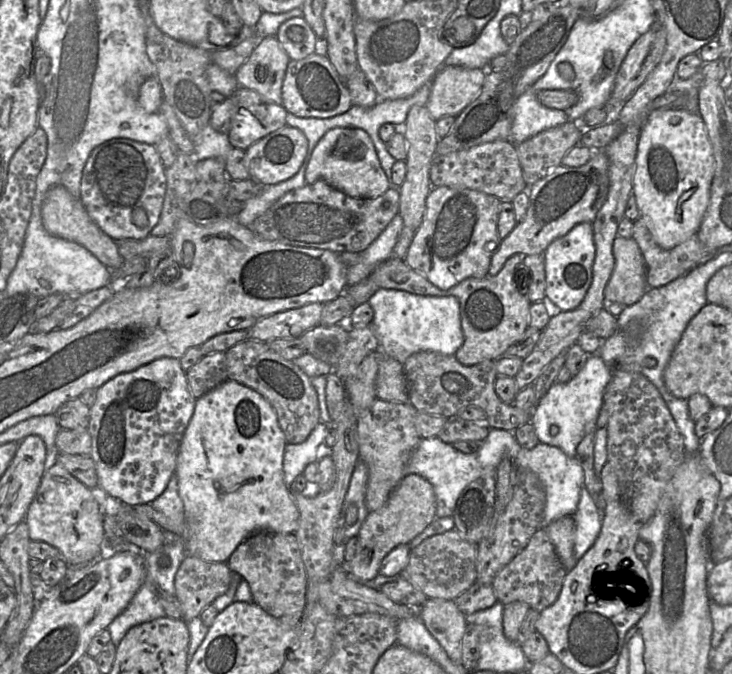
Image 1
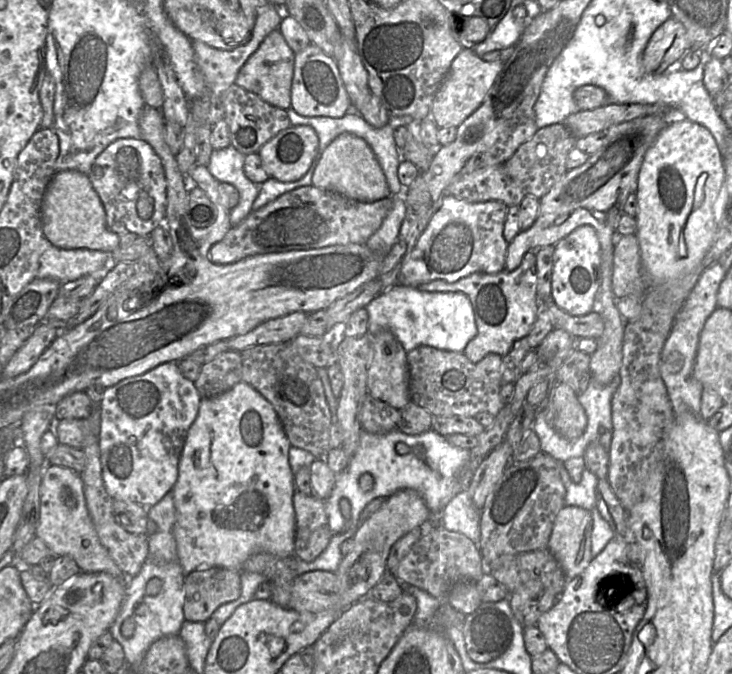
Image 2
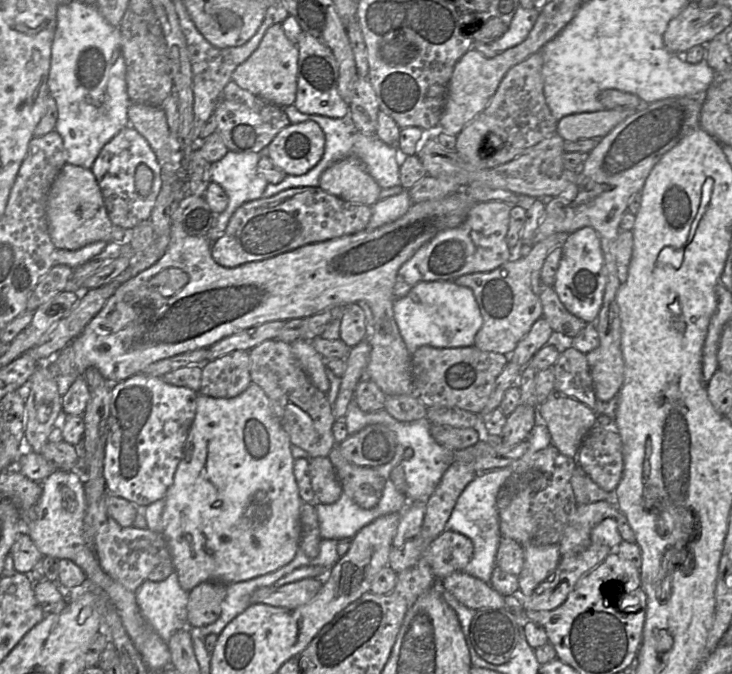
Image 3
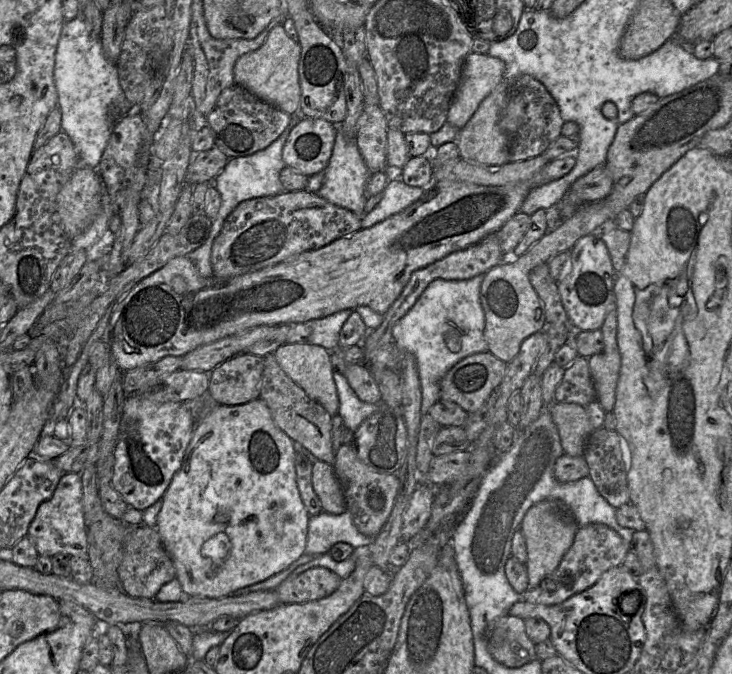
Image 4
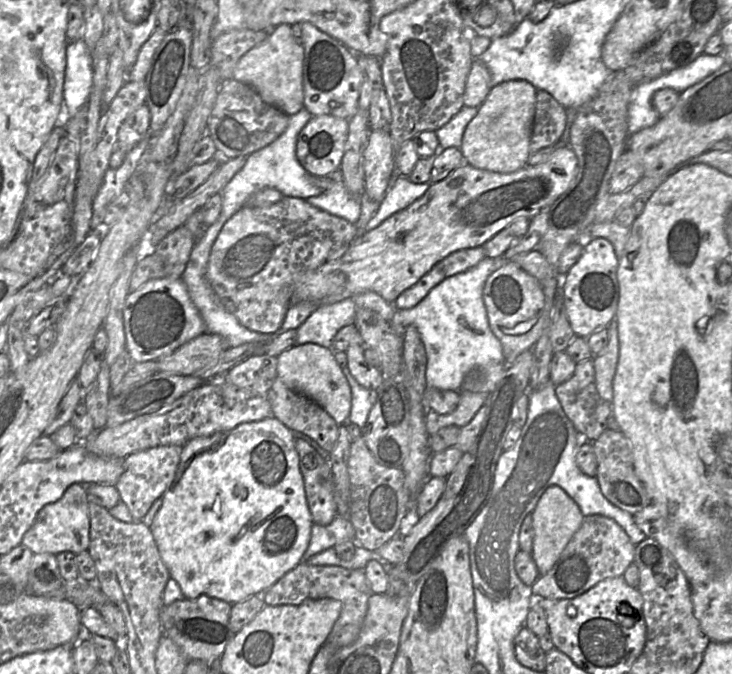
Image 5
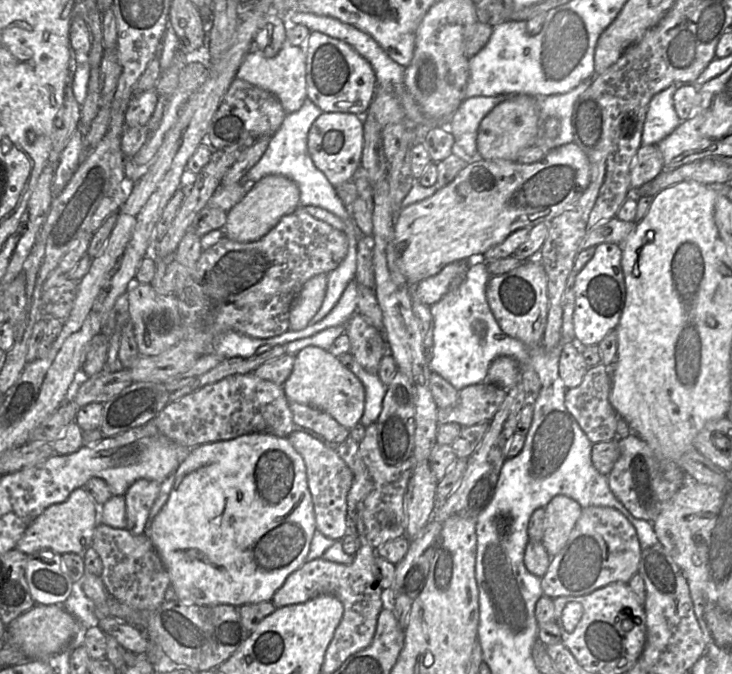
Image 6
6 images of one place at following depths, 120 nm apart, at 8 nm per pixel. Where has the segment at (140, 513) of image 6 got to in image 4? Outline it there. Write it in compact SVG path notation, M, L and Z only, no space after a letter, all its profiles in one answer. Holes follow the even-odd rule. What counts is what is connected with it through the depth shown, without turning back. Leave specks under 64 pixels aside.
M138 394L126 396L113 452L110 484L128 507L143 512L163 497L181 466L193 430L194 421L186 403L159 403Z

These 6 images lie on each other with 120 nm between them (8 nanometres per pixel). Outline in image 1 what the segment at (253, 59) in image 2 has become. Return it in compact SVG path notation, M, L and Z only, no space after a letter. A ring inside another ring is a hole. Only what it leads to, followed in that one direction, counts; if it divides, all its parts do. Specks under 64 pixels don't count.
M276 36L261 39L235 76L239 86L282 105L282 85L290 58Z

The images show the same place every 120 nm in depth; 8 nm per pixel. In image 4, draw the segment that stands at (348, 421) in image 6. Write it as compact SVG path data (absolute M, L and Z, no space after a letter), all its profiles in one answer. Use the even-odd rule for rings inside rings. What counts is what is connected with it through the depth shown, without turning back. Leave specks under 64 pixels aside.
M309 343L284 344L274 351L275 359L284 373L314 401L318 402L331 415L338 414L339 398L333 378L331 352Z

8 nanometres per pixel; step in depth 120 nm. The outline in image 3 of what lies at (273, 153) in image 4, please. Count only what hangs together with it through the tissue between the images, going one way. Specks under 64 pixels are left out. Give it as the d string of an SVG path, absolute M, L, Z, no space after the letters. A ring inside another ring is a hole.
M228 151L222 159L211 164L211 181L219 184L225 190L229 199L226 209L218 215L214 227L207 234L212 242L215 242L224 234L229 220L237 208L246 202L262 198L268 182L257 172L258 162L261 156L262 153Z

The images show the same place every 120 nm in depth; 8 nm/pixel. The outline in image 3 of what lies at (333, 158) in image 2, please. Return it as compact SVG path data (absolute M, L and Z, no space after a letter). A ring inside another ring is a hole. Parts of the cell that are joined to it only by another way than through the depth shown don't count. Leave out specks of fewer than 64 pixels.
M357 157L345 158L327 168L319 187L347 202L370 207L379 201L382 190Z

